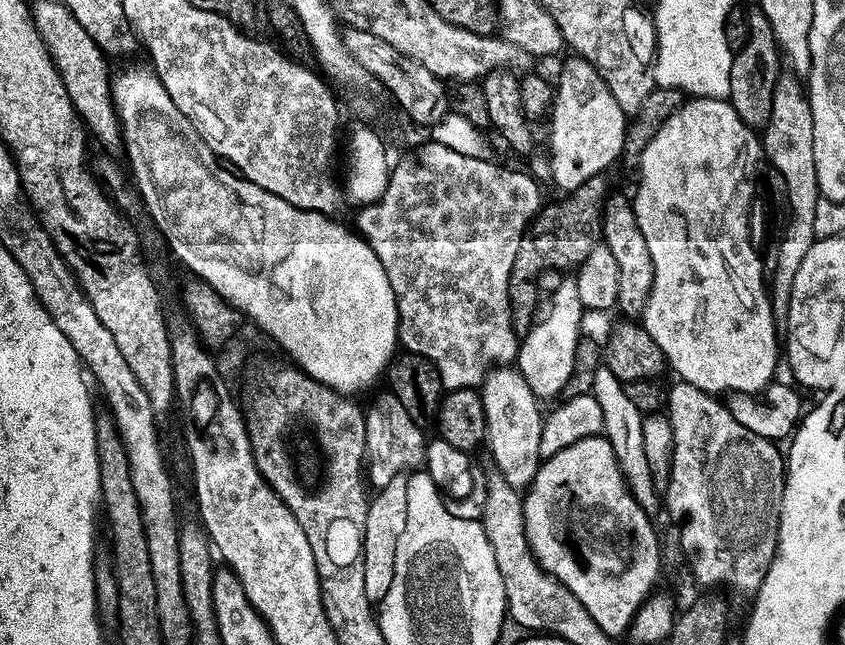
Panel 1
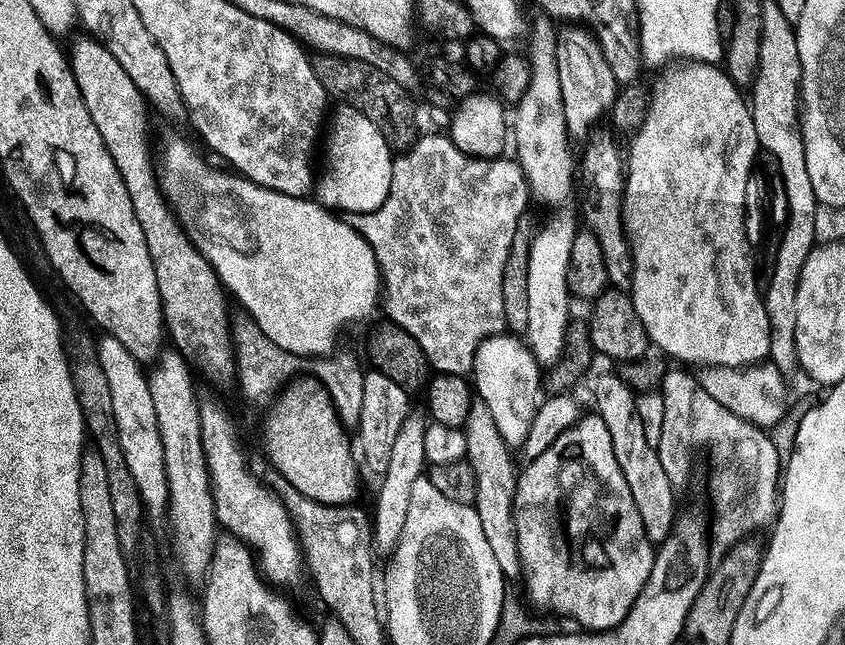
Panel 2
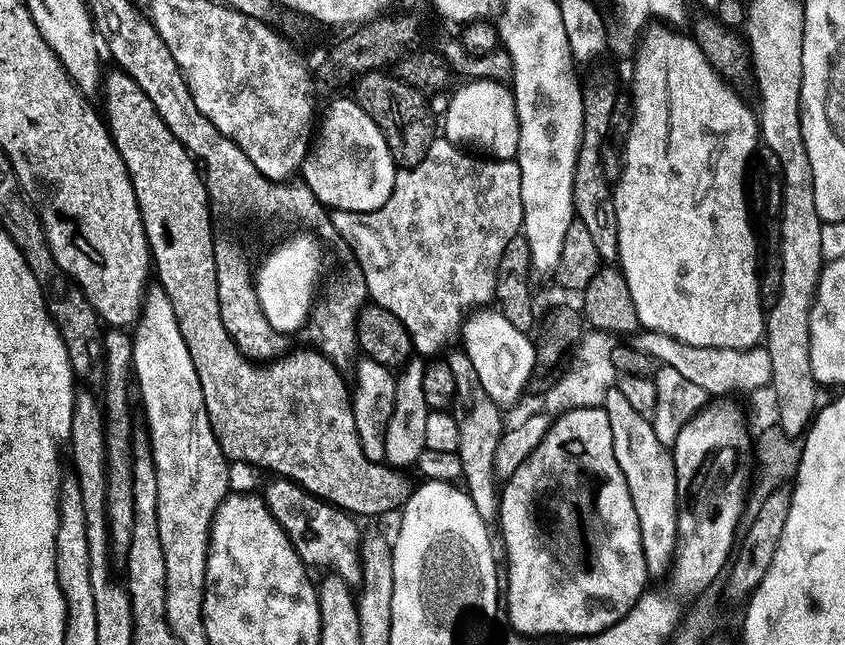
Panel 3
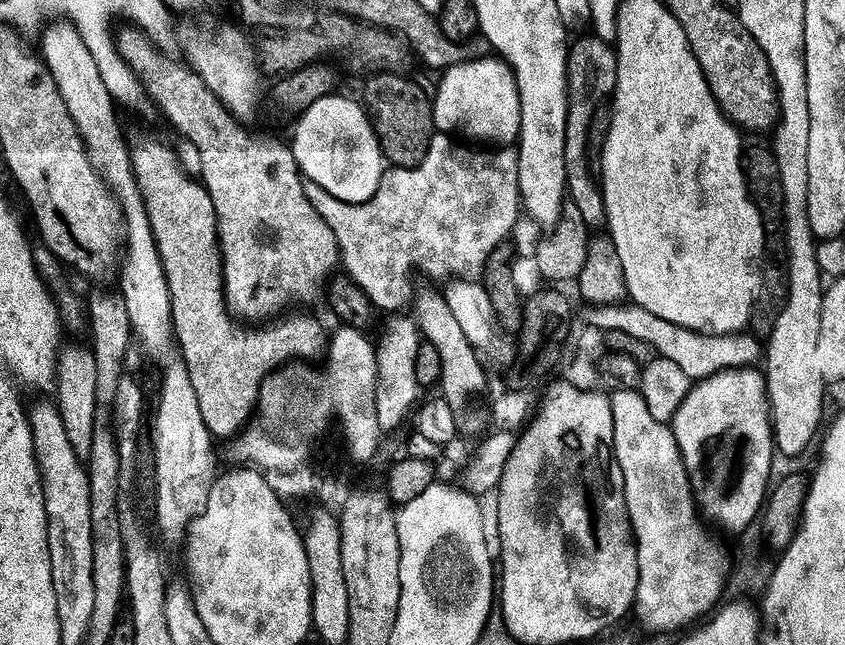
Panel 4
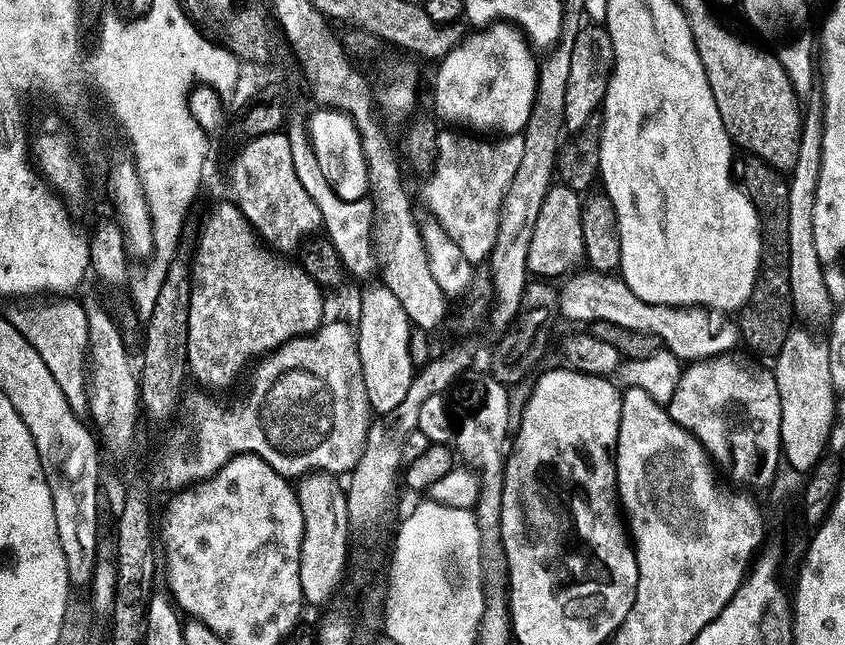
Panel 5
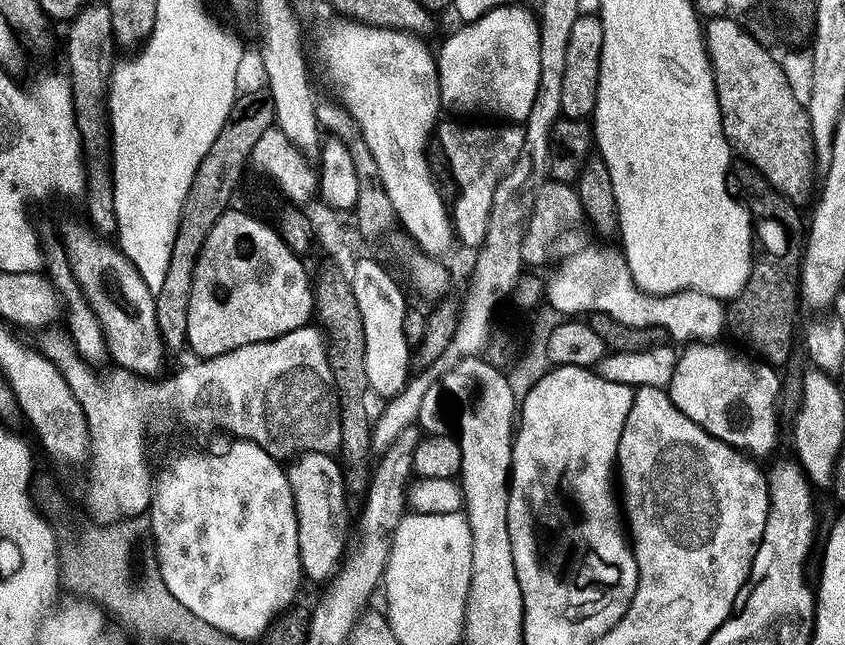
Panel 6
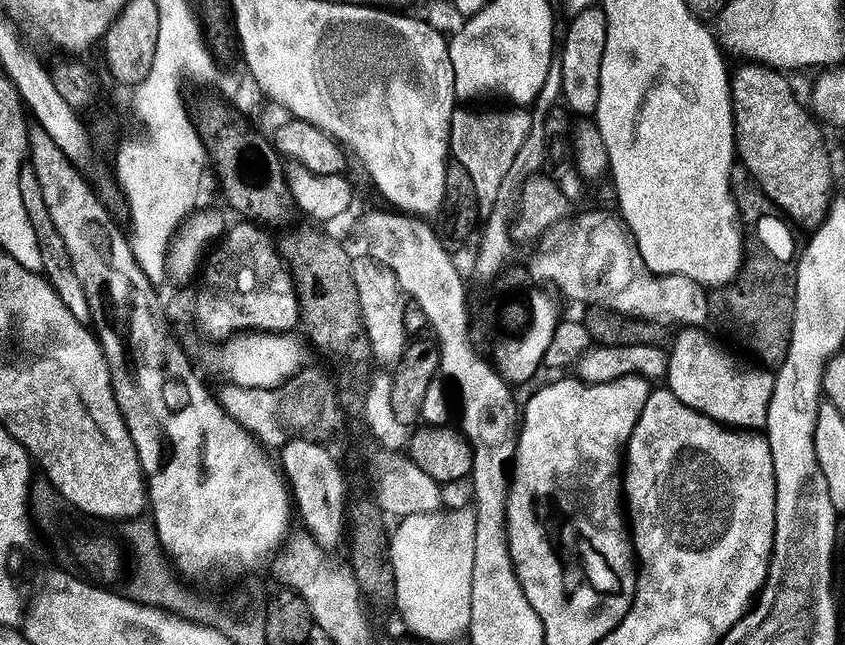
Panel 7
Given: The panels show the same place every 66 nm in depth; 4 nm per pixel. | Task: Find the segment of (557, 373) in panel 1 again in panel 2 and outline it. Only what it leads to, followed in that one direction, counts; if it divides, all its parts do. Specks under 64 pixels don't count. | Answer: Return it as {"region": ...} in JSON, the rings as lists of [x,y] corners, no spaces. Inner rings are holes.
{"region":[[[556,216],[544,225],[539,225],[528,250],[528,270],[526,274],[526,298],[529,312],[529,328],[526,343],[532,357],[540,366],[555,365],[564,354],[564,339],[570,323],[568,317],[568,267],[570,266],[570,246],[574,242],[577,225],[568,223],[564,216]]]}

